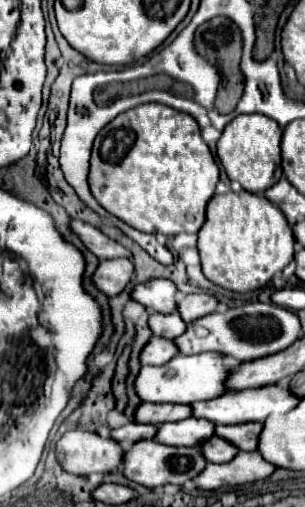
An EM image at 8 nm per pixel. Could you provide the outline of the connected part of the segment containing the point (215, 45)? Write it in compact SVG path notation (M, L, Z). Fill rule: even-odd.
M215 17L215 19L203 23L195 31L193 45L195 45L195 51L199 55L203 55L205 61L209 61L211 65L215 65L219 69L221 83L219 83L219 91L217 91L217 99L215 99L215 109L219 113L231 113L243 95L243 73L239 69L239 61L241 61L241 31L239 31L239 27L225 17Z

